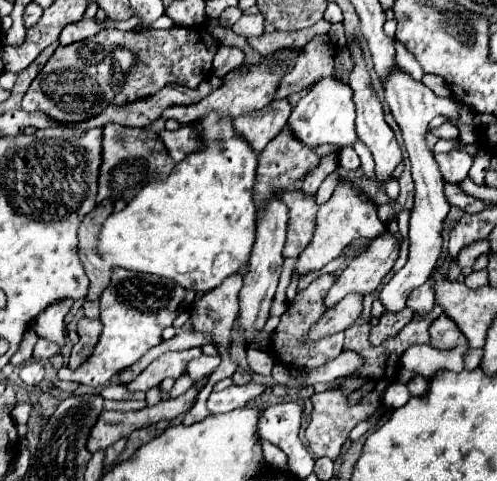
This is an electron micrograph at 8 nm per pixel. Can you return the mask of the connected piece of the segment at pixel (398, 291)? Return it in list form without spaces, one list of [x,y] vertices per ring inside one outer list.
[[[401,69],[395,71],[395,75],[391,75],[387,79],[385,85],[385,99],[391,107],[391,113],[403,133],[403,143],[411,161],[411,175],[413,175],[413,183],[415,183],[415,203],[413,203],[413,211],[411,211],[411,221],[409,221],[409,259],[405,263],[405,267],[401,271],[397,271],[381,289],[381,301],[387,307],[387,311],[401,311],[405,307],[407,295],[423,285],[427,281],[427,277],[431,275],[433,267],[439,263],[441,253],[443,253],[443,221],[451,209],[445,193],[443,193],[443,177],[439,171],[437,161],[433,159],[433,151],[427,149],[425,143],[425,133],[427,127],[431,123],[431,119],[437,116],[446,116],[454,119],[458,117],[457,105],[451,99],[441,99],[437,97],[431,89],[427,89],[423,83],[417,83],[415,79],[411,79],[407,73],[403,73]]]

